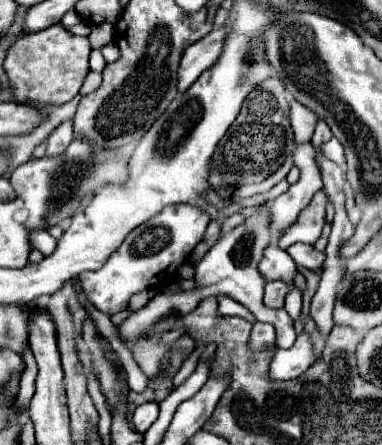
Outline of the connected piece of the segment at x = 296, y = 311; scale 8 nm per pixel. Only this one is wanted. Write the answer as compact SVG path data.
M296 289L290 290L290 294L286 296L284 308L293 320L298 319L302 310L302 294Z

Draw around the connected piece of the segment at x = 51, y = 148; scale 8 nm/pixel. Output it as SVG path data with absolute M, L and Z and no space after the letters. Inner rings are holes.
M66 120L50 134L46 154L50 154L50 156L62 154L66 150L66 146L70 144L70 140L72 140L72 120Z

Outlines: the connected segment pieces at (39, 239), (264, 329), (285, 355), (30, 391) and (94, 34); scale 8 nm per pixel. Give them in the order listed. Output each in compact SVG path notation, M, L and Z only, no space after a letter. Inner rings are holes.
M34 230L34 234L30 234L30 244L44 256L50 256L56 248L56 240L46 230Z
M256 322L252 326L252 336L250 336L250 348L252 350L266 350L266 348L274 348L274 326L272 324L264 324L264 322Z
M304 330L302 334L298 334L298 340L290 350L276 350L276 356L272 358L270 364L270 378L274 380L298 378L314 362L316 362L314 344L310 334Z
M28 348L24 350L24 362L26 362L26 370L22 374L20 392L18 392L18 406L22 406L22 410L28 408L34 396L34 382L36 382L36 360Z
M108 22L94 24L89 35L92 49L100 49L114 39L114 25Z

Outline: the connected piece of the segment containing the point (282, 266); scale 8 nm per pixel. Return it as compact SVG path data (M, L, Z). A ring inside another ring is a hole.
M274 242L266 248L266 254L262 256L260 262L260 274L266 280L284 280L289 284L293 284L294 276L296 276L296 264L288 258L288 254L278 248Z

